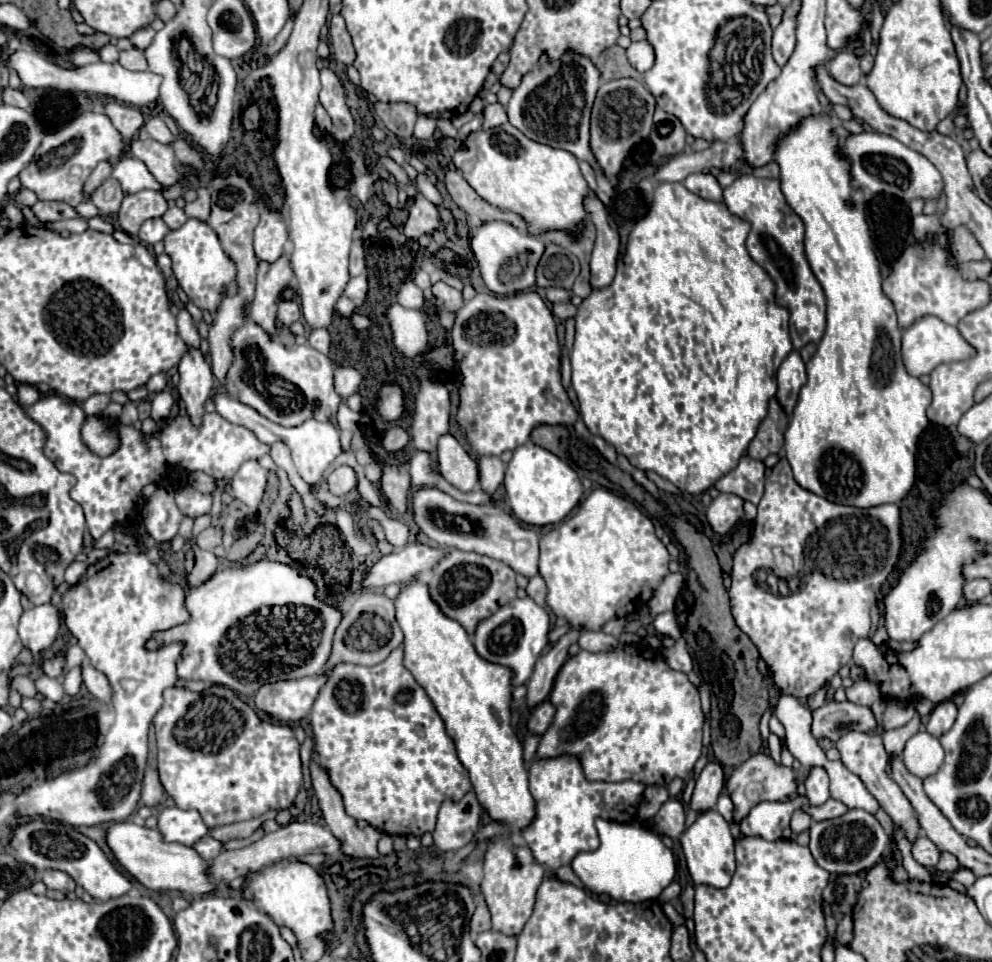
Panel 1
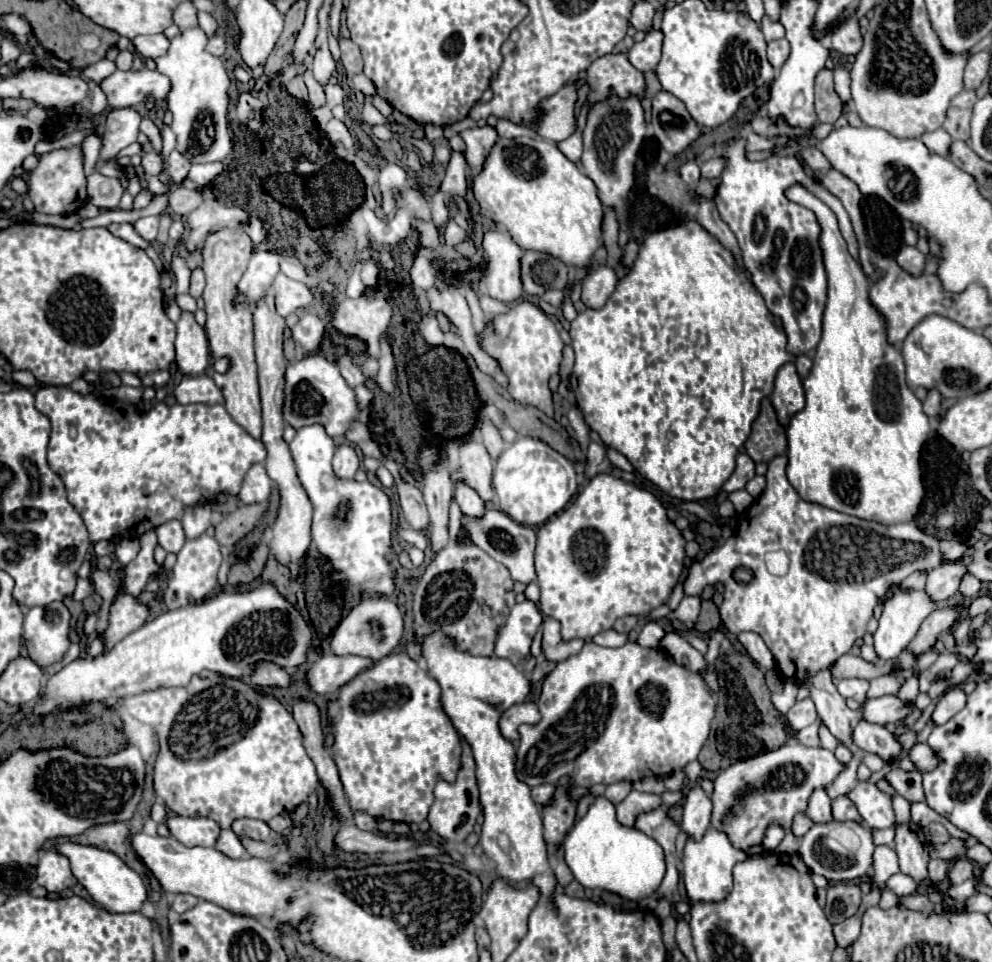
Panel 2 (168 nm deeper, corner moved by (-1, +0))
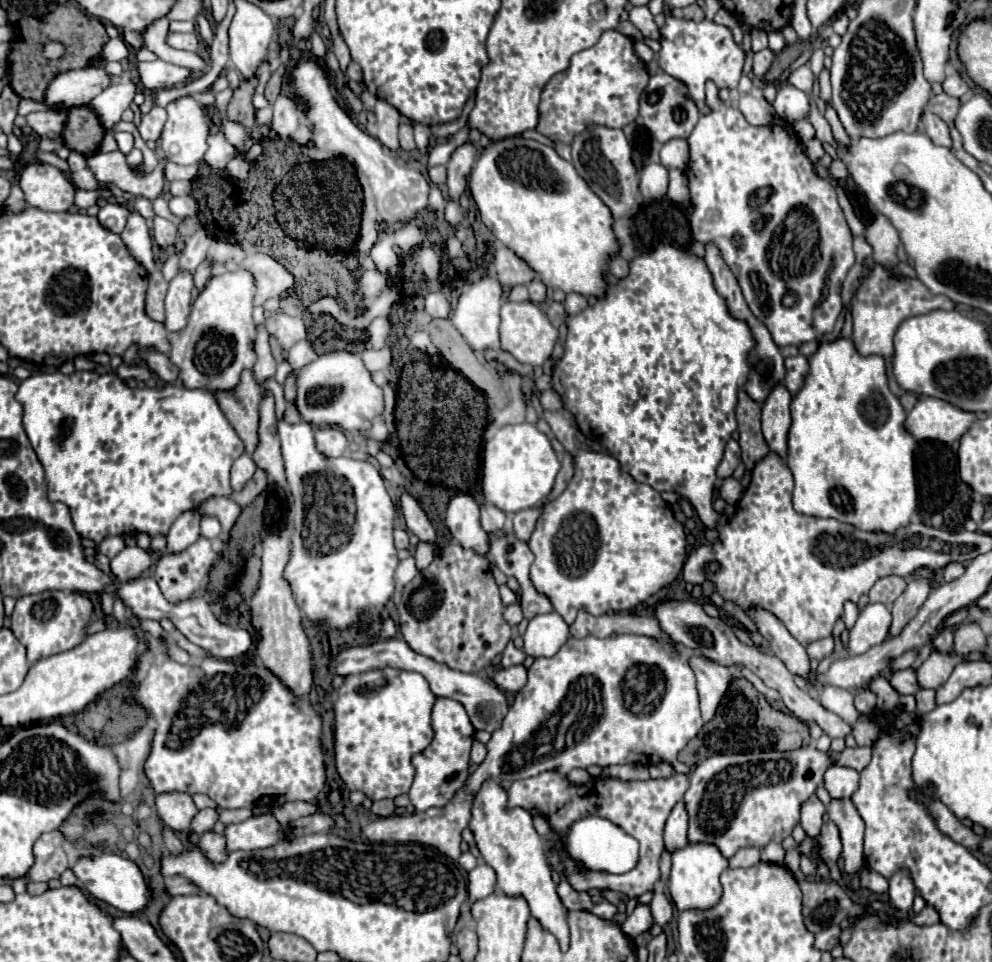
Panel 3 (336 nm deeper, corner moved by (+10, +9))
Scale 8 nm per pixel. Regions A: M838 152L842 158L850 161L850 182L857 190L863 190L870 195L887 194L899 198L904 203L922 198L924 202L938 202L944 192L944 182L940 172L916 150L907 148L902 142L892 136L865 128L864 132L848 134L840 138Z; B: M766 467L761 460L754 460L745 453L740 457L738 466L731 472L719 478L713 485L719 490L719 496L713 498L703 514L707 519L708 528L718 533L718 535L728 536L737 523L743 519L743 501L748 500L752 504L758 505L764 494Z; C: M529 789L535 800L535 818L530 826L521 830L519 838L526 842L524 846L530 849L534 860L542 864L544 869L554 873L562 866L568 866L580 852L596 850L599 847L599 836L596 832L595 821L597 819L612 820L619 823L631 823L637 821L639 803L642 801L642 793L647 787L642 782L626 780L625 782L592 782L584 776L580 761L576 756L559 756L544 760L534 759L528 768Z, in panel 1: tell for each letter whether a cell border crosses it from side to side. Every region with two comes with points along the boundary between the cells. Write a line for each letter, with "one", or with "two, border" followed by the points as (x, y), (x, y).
A: one
B: two, border (719, 493), (734, 493), (743, 500)
C: one

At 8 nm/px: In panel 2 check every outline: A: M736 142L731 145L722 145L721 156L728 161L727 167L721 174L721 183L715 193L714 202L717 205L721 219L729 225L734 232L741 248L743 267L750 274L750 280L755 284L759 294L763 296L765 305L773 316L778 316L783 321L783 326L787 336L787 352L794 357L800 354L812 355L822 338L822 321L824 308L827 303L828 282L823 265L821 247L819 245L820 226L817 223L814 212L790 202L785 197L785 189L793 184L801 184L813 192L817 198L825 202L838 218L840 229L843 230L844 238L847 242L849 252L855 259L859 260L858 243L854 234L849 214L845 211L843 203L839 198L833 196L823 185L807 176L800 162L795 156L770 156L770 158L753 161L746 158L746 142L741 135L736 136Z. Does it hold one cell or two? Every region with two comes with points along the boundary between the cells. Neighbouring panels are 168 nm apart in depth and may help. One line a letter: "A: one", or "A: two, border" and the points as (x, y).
A: one

